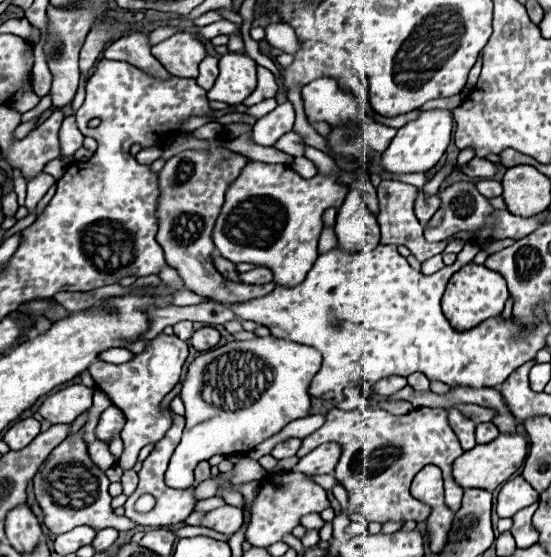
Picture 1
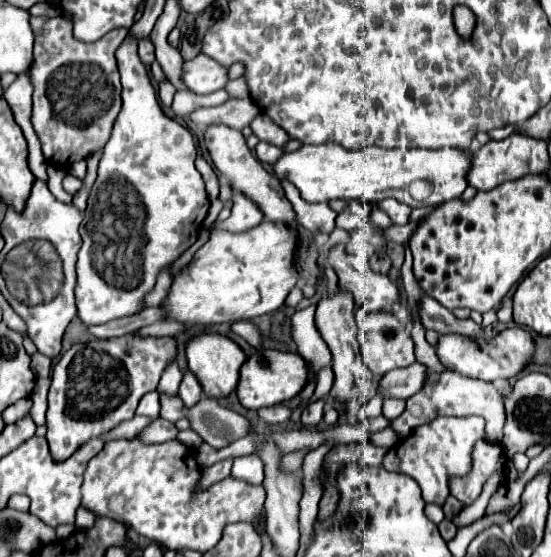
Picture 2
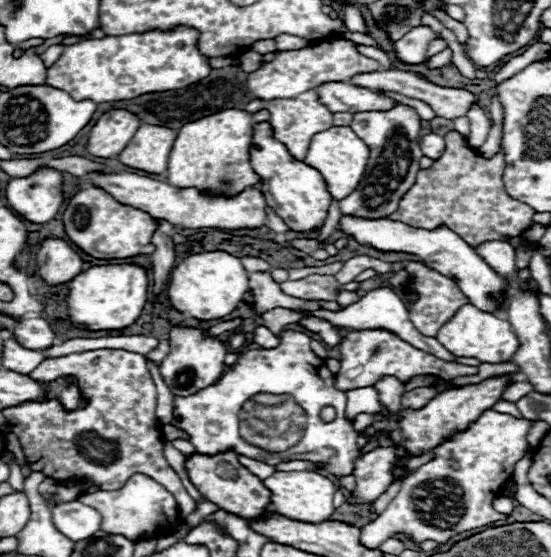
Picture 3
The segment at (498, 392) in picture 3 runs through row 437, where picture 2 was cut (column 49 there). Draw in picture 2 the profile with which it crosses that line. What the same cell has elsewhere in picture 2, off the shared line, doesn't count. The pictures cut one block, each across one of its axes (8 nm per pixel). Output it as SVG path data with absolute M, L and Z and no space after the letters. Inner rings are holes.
M132 334L110 338L110 340L92 340L88 344L74 344L54 366L52 386L48 392L48 412L46 412L46 440L54 462L68 460L76 448L80 448L90 438L100 438L116 428L120 422L130 420L136 412L140 398L146 392L156 390L158 380L166 364L176 356L176 340L170 336L164 338L134 338Z

